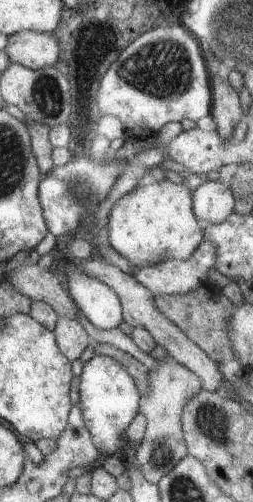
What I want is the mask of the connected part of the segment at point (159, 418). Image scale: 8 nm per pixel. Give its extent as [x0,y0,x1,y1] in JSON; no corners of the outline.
[129,356,203,483]

